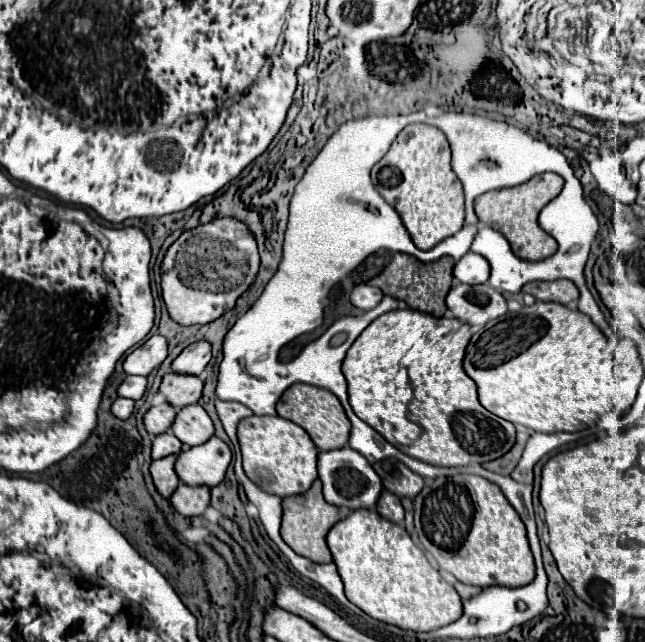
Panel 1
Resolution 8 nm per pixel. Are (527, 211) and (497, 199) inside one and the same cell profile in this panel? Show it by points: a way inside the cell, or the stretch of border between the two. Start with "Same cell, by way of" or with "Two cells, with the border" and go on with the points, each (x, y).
Same cell, by way of (528, 198)

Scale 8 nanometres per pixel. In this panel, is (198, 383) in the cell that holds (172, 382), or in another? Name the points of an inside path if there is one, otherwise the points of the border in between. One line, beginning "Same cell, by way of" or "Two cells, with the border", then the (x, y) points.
Same cell, by way of (185, 385)

